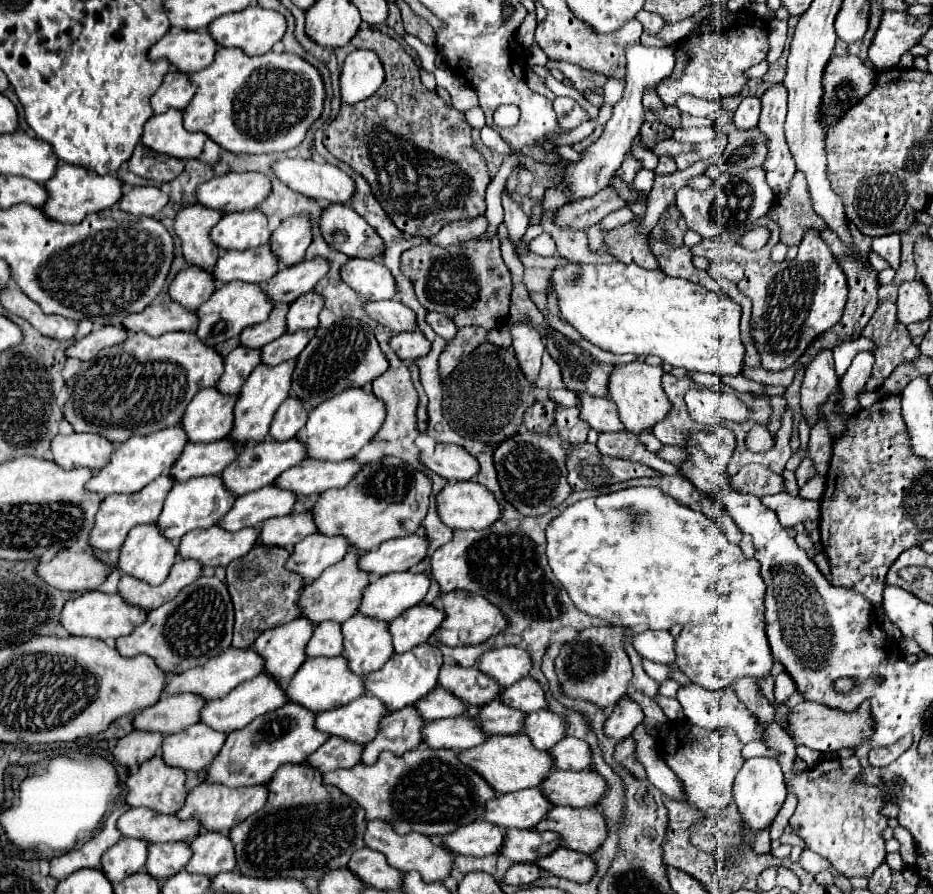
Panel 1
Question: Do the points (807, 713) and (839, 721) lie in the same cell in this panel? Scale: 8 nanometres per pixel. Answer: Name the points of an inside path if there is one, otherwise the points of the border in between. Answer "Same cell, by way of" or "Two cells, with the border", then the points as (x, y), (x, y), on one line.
Same cell, by way of (834, 718)

